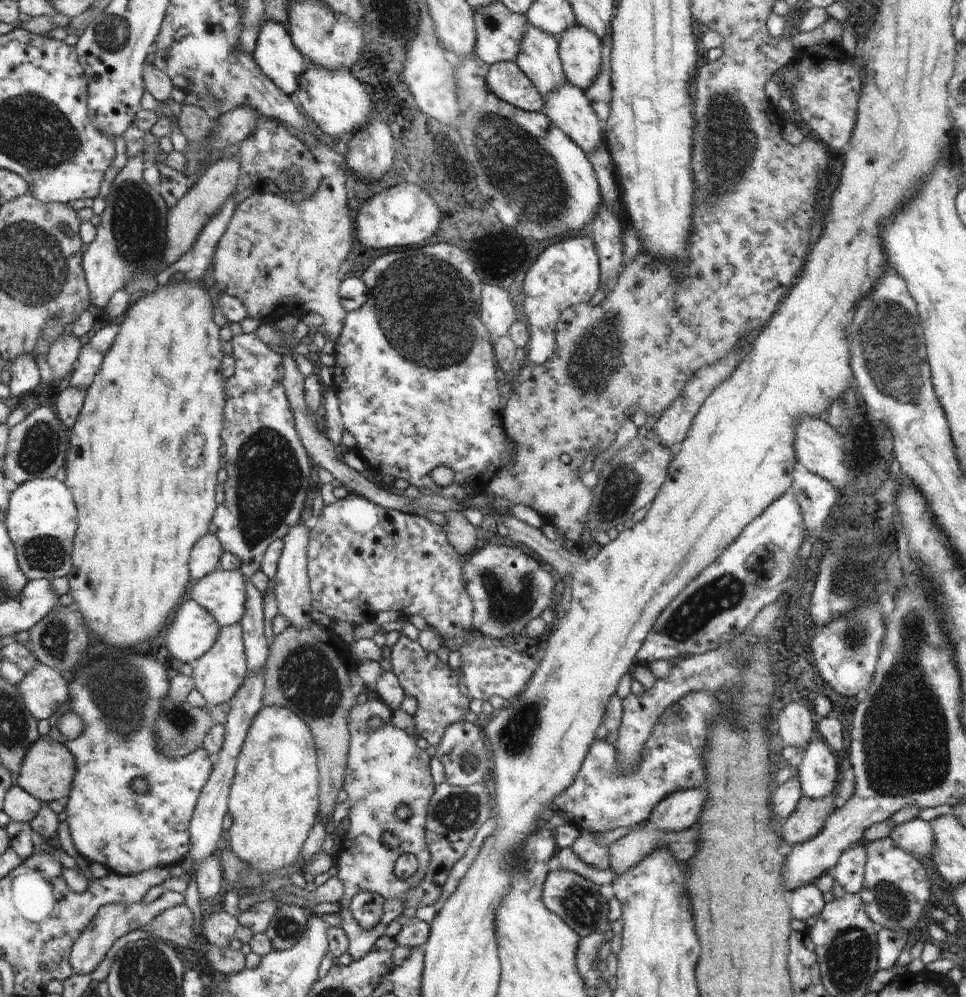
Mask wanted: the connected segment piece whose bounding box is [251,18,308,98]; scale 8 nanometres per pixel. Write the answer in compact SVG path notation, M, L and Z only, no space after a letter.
M268 18L264 19L259 30L256 48L251 52L251 55L259 64L262 72L265 72L268 78L273 80L276 86L280 87L282 92L293 98L293 94L298 90L298 79L302 76L303 70L308 66L308 60L296 48L290 33L282 27L282 24Z

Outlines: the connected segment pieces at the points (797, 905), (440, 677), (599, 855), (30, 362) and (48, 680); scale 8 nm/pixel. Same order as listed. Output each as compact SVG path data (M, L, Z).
M806 884L794 892L789 892L786 904L793 918L805 923L810 918L818 917L825 906L823 893L814 884Z
M399 636L391 647L391 672L398 678L405 696L411 696L418 702L414 712L416 730L431 746L438 747L448 726L464 720L469 699L460 692L458 683L461 678L446 664L442 664L436 654L424 652L418 642L412 642L406 636Z
M580 828L578 832L580 832L580 836L574 840L571 850L584 864L590 864L594 870L606 871L609 869L609 846L600 845L595 839L601 833L590 832L586 828Z
M31 354L18 356L18 360L10 362L10 391L12 397L19 398L28 392L34 392L34 389L41 384L40 370L34 357Z
M40 662L36 664L36 668L30 668L30 672L26 672L22 682L16 684L16 690L20 692L27 711L36 721L48 720L55 716L60 712L62 704L66 704L69 696L68 680L62 677L60 671L49 668Z

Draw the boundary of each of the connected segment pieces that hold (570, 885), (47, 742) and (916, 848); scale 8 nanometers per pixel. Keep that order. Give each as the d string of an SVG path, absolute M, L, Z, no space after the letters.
M552 870L548 872L542 886L542 904L560 916L569 928L578 936L586 937L594 932L611 932L611 920L608 920L608 904L600 892L600 885L582 878L570 870Z
M49 735L38 738L28 754L22 760L20 774L14 784L26 790L33 798L42 803L62 801L66 805L66 799L72 788L72 780L76 776L76 758L64 744L53 740Z
M914 819L906 824L896 826L888 837L894 844L908 853L916 852L920 855L932 856L934 850L934 832L930 822Z

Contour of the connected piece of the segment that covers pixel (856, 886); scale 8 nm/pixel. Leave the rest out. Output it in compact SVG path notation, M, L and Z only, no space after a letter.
M852 846L848 848L838 863L831 869L830 874L834 882L846 893L858 895L864 885L866 865L865 846Z

